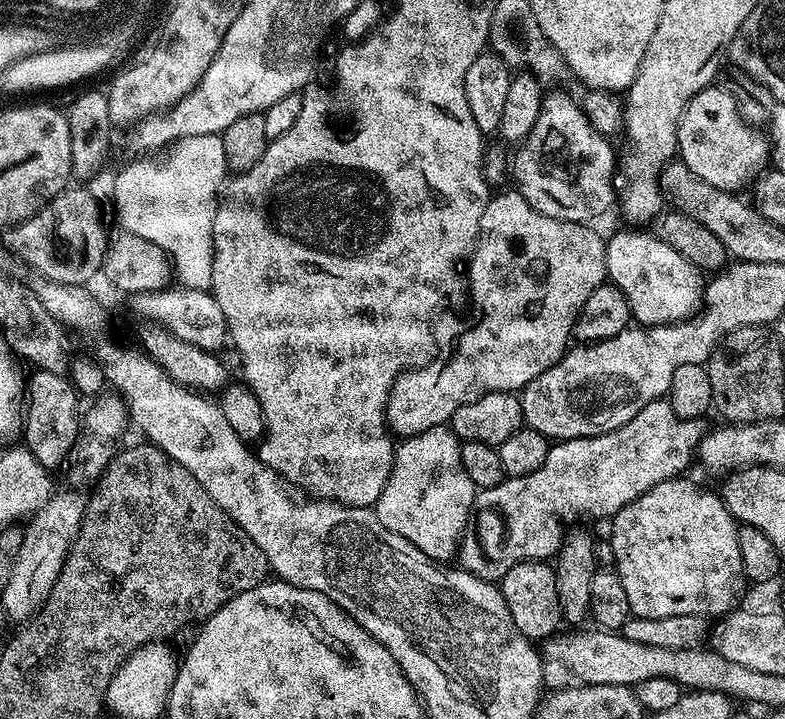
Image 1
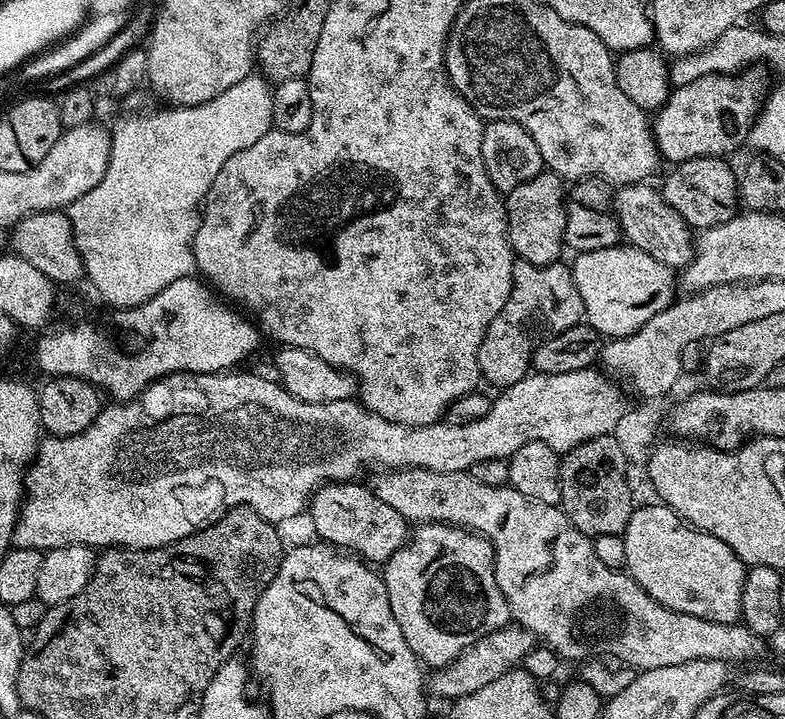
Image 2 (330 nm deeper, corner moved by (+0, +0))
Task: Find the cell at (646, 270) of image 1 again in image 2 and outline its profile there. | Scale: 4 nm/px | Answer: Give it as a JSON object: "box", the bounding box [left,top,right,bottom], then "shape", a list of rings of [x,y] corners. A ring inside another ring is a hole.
{"box":[570,242,677,338],"shape":[[[627,242],[582,252],[575,259],[570,267],[578,294],[582,294],[583,319],[605,338],[634,334],[677,299],[677,273],[658,262],[658,258],[650,258],[646,250],[633,248]]]}

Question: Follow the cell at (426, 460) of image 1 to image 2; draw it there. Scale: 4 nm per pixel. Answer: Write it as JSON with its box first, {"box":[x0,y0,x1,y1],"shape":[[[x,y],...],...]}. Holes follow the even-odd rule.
{"box":[382,525,512,669],"shape":[[[419,525],[383,565],[382,575],[402,638],[429,669],[447,668],[471,644],[494,630],[507,628],[512,620],[512,611],[498,586],[492,543],[467,528]]]}

